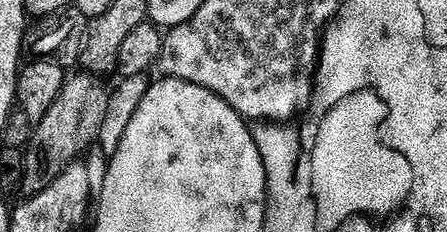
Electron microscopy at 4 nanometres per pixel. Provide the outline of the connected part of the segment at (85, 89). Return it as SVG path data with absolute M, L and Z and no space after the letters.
M81 73L75 79L67 78L48 113L37 120L34 136L30 139L30 152L26 155L26 172L22 175L22 187L35 193L49 186L57 178L72 154L80 145L95 138L99 132L102 118L106 114L108 91L101 87L99 80L89 73Z

